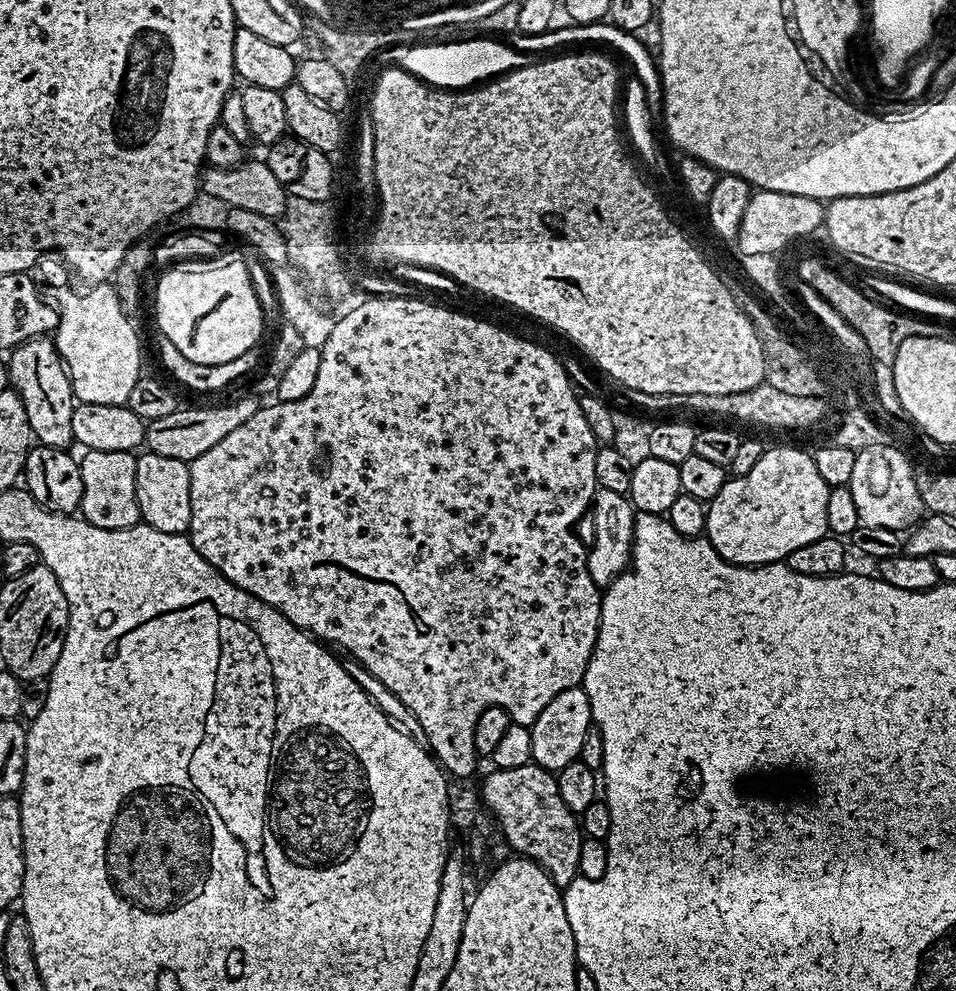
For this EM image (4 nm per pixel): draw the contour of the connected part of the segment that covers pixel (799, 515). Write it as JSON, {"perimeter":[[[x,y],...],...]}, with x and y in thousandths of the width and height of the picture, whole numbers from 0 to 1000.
{"perimeter":[[[804,451],[785,478],[766,480],[740,510],[738,543],[765,569],[794,571],[823,566],[835,551],[856,547],[866,537],[866,494],[866,487],[851,470],[848,455]]]}

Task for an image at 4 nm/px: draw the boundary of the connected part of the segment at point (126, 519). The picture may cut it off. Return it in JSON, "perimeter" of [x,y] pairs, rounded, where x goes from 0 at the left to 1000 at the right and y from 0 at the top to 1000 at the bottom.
{"perimeter":[[[128,454],[89,455],[87,459],[83,461],[86,480],[83,520],[111,535],[128,535],[147,528],[142,497],[142,460]]]}

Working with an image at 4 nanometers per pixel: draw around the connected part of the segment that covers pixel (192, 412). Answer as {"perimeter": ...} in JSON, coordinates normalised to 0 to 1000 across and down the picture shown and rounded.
{"perimeter":[[[267,399],[264,400],[255,400],[252,404],[245,405],[244,408],[226,408],[223,412],[188,410],[182,418],[174,418],[174,422],[154,425],[151,438],[154,455],[161,458],[174,458],[174,462],[186,462],[200,466],[203,462],[215,458],[220,450],[228,450],[228,446],[232,446],[236,438],[249,434],[253,426],[262,426],[262,422],[266,422],[266,418],[274,408],[273,405],[267,404],[269,403]]]}

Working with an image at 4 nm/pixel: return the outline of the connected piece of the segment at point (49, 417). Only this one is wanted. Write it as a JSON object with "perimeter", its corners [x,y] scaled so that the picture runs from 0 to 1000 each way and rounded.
{"perimeter":[[[51,340],[29,343],[9,359],[9,386],[25,406],[35,441],[43,449],[72,453],[77,446],[75,422],[79,403],[58,346]]]}

